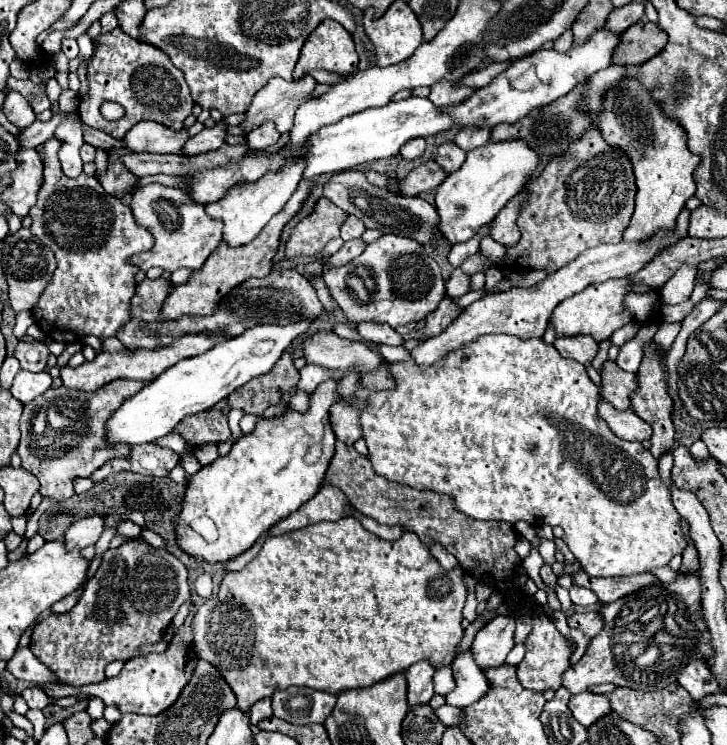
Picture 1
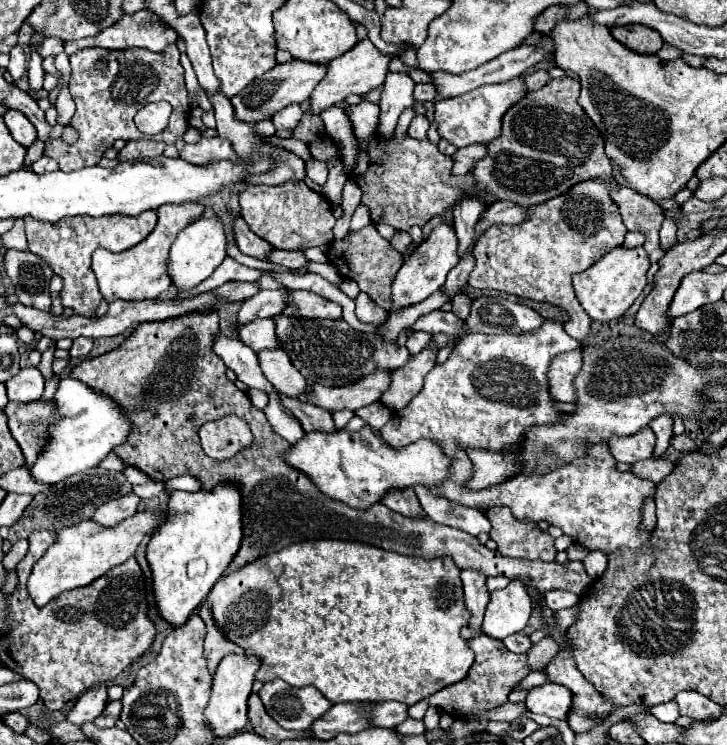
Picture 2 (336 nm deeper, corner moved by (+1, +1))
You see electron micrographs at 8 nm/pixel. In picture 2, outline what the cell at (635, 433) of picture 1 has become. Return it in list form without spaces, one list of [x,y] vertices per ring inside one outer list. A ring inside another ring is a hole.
[[[644,428],[642,432],[634,434],[634,436],[626,436],[626,438],[612,438],[608,448],[612,452],[612,456],[618,462],[626,462],[626,464],[634,464],[640,460],[646,460],[652,456],[654,452],[654,444],[656,444],[656,436],[650,428]]]

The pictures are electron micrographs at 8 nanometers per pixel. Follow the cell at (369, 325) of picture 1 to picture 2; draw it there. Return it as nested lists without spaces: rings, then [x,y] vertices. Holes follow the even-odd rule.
[[[360,292],[356,302],[356,318],[360,322],[374,322],[374,324],[384,324],[388,318],[388,312],[384,308],[380,308],[376,302],[370,300],[368,294]]]

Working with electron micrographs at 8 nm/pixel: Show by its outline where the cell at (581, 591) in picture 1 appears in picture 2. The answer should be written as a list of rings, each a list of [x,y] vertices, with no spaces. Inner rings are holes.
[[[550,590],[544,594],[544,600],[546,600],[546,606],[556,612],[560,608],[574,606],[578,602],[578,596],[572,592],[566,592],[566,590]]]

